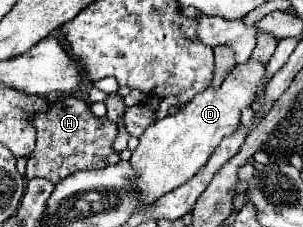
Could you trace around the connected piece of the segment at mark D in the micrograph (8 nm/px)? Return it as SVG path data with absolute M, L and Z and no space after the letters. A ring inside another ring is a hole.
M260 60L236 64L222 86L208 88L206 92L194 96L194 100L190 100L178 114L168 114L146 128L130 158L130 164L140 174L138 198L144 202L154 202L194 176L214 154L218 144L240 128L242 110L250 108L258 100L258 94L264 94L266 86L262 86L262 80L266 78L266 64Z

